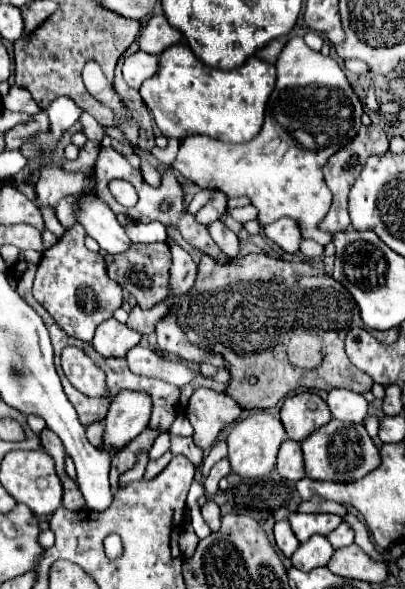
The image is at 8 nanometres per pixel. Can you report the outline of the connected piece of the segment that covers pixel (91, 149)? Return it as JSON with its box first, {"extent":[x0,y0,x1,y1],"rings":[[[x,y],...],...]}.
{"extent":[65,141,97,171],"rings":[[[87,141],[85,147],[79,151],[79,157],[75,161],[65,161],[65,169],[71,171],[91,171],[97,161],[97,143]]]}

